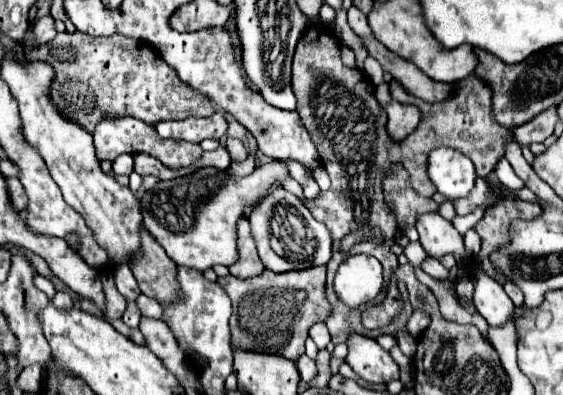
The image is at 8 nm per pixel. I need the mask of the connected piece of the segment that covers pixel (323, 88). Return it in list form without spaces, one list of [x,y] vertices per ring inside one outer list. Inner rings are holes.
[[[309,26],[299,40],[293,58],[291,86],[297,98],[297,114],[309,130],[321,156],[321,164],[331,178],[331,188],[327,192],[319,192],[317,198],[303,200],[303,204],[311,210],[315,220],[327,224],[333,236],[333,258],[327,264],[327,282],[333,280],[335,268],[345,258],[345,252],[341,252],[343,236],[349,232],[367,236],[373,228],[381,230],[383,244],[371,244],[369,240],[363,240],[353,250],[373,250],[371,254],[381,260],[389,282],[397,268],[397,256],[389,252],[397,232],[397,222],[391,210],[385,206],[381,194],[381,180],[385,170],[393,162],[401,162],[411,174],[413,188],[421,196],[433,196],[437,190],[427,176],[427,152],[441,146],[455,148],[473,160],[478,177],[487,176],[495,168],[497,160],[503,158],[503,148],[507,142],[513,142],[513,130],[495,122],[491,114],[493,90],[487,88],[487,82],[483,82],[477,74],[455,82],[451,96],[433,104],[409,94],[393,79],[389,83],[392,97],[402,104],[417,106],[423,114],[415,132],[401,144],[395,144],[385,132],[385,110],[379,108],[377,100],[367,92],[367,76],[357,68],[343,66],[339,46],[339,40],[329,34],[325,26]]]

